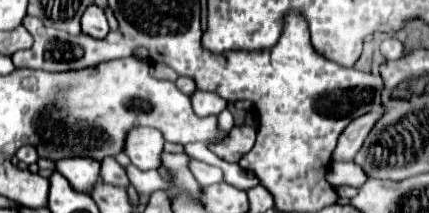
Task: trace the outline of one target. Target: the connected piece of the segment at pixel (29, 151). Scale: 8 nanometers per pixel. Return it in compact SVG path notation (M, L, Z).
M22 146L18 152L16 152L16 158L20 162L26 162L26 164L32 164L38 160L38 154L36 154L36 148L34 146Z

